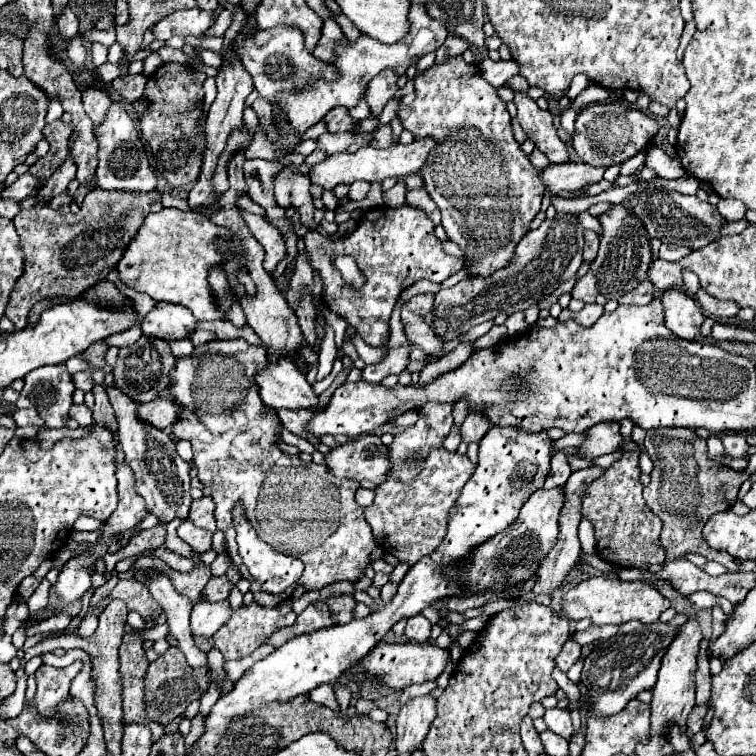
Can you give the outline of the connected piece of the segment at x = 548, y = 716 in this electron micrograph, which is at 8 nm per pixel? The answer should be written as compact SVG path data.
M548 709L542 717L548 725L550 731L558 733L560 737L564 739L570 739L572 737L572 721L570 721L570 713L566 709Z

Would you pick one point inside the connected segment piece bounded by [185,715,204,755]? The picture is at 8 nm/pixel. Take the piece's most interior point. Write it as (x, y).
(197, 728)

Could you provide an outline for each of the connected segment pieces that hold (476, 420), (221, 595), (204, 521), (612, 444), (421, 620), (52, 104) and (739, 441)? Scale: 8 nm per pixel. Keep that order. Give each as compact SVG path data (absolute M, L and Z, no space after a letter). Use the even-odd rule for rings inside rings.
M468 415L460 427L460 435L464 443L480 443L480 439L490 429L490 423L482 419L482 415Z
M226 575L212 577L212 579L206 583L206 587L204 587L204 591L206 591L206 601L222 601L222 599L228 599L232 587L234 587L234 585L228 581Z
M202 497L192 503L188 519L206 531L216 531L216 521L214 521L214 501L210 497Z
M598 423L590 429L586 429L584 435L586 435L586 439L578 447L578 453L586 461L592 461L606 453L614 453L622 445L622 435L620 435L618 423Z
M416 615L416 617L410 617L410 619L408 619L404 635L406 635L408 641L424 643L424 641L428 641L428 637L430 637L430 629L432 629L430 621L428 621L424 615Z
M51 100L49 102L47 115L45 117L45 121L47 124L50 124L61 118L64 110L62 108L61 103L58 100Z
M726 433L720 439L722 439L722 445L724 445L724 449L726 449L728 455L744 457L744 459L748 457L746 453L748 453L748 447L750 445L744 441L744 435L742 433Z

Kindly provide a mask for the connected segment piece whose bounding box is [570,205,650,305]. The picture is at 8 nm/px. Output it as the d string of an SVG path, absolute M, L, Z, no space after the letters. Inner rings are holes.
M614 205L608 213L604 213L598 219L604 227L604 235L600 237L598 257L592 261L590 271L576 281L570 295L574 299L582 299L584 303L606 305L610 299L620 299L626 291L634 289L644 279L650 265L650 245L642 221L630 215L626 207Z

